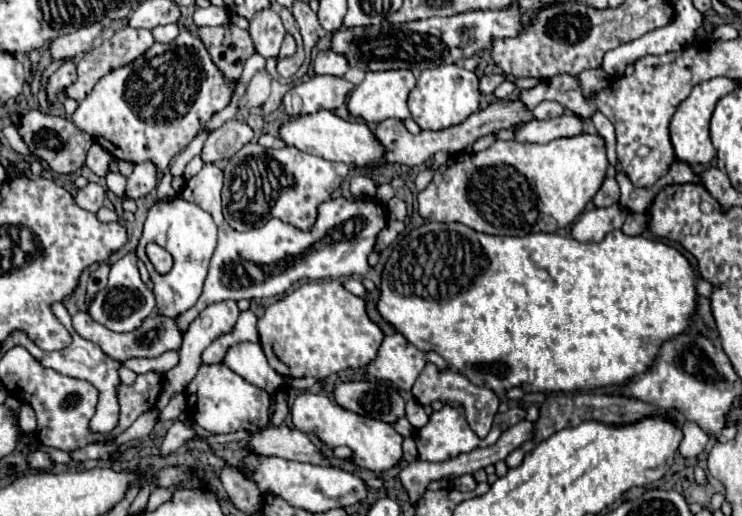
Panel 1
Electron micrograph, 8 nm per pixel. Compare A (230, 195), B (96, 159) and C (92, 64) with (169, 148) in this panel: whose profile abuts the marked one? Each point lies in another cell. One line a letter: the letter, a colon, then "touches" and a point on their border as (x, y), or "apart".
A: apart
B: touches (103, 148)
C: touches (114, 69)

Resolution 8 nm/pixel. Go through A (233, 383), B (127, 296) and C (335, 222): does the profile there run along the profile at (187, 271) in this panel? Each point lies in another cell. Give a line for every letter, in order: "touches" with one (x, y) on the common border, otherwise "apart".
A: apart
B: touches (154, 298)
C: touches (212, 253)

